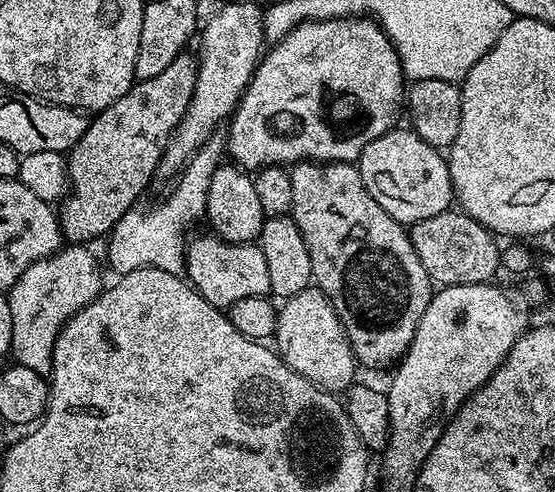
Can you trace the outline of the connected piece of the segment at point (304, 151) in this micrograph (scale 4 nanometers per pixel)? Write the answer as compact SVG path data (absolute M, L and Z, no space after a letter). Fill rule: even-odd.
M343 16L333 20L307 20L261 55L252 80L230 116L232 125L226 128L226 152L245 170L291 166L302 160L351 164L359 161L362 150L366 150L374 138L397 127L396 115L399 112L401 115L405 100L406 77L402 62L375 19Z

